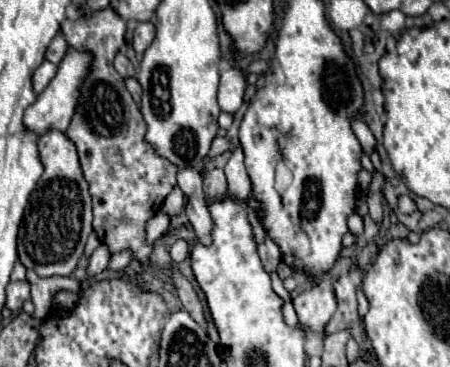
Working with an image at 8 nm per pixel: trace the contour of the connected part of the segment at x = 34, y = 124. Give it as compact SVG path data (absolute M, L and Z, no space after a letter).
M68 51L66 57L62 59L62 63L58 65L58 73L56 77L48 83L48 87L38 95L38 99L34 101L34 105L30 105L24 113L24 127L26 131L42 137L46 131L58 129L58 131L66 131L70 125L70 119L74 115L74 107L76 107L76 99L78 99L78 87L82 83L82 75L86 75L86 55L82 55L82 51Z

